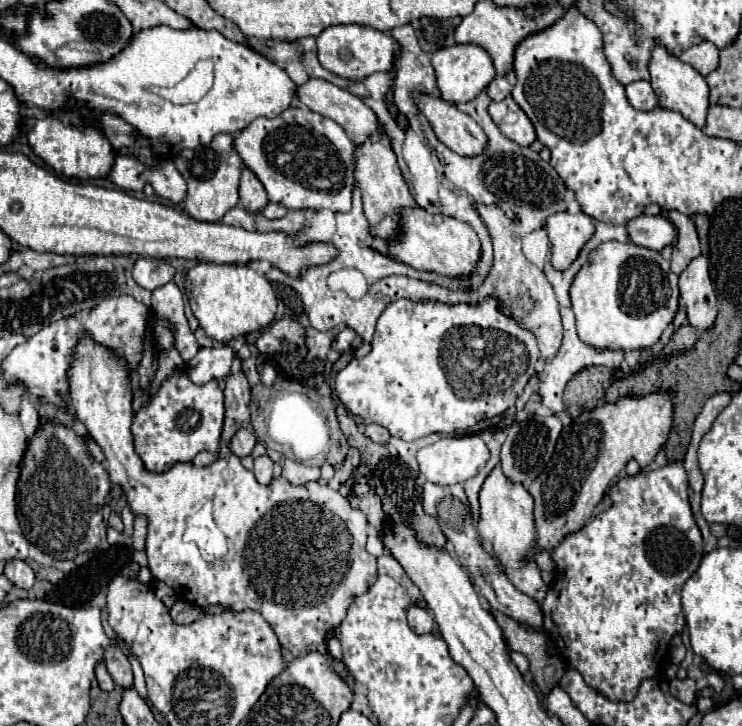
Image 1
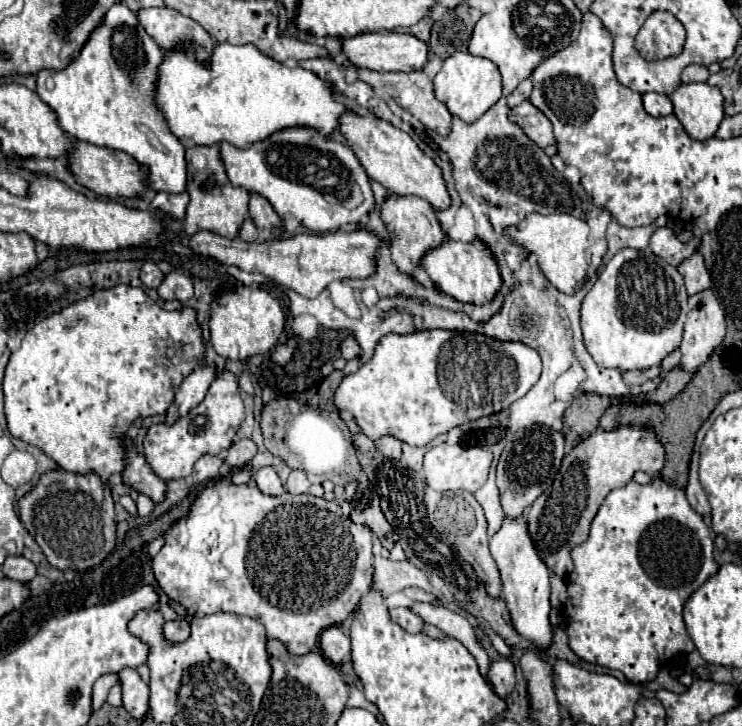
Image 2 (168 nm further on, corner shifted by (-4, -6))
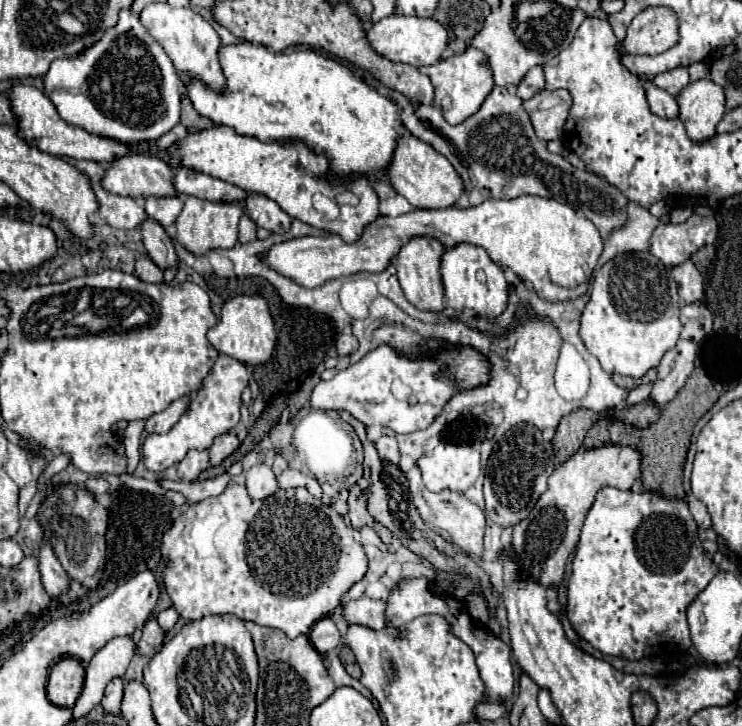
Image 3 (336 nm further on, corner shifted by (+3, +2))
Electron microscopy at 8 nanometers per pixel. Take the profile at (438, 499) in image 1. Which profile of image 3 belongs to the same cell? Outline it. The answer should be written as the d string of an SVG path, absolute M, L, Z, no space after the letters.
M416 466L408 472L408 484L410 484L412 502L418 508L422 520L434 530L442 528L444 534L452 540L452 544L458 546L462 552L466 552L474 558L480 558L482 552L484 552L484 542L482 542L482 536L484 536L484 510L478 508L474 502L470 502L462 492L452 492L452 490L430 492L424 486L420 470Z

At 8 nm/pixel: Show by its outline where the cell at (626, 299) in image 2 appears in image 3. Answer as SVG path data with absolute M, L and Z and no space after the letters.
M630 252L618 254L592 278L590 300L582 312L580 338L608 374L618 372L642 378L678 342L682 330L678 316L678 284L674 284L670 270L650 252L634 252L634 268Z

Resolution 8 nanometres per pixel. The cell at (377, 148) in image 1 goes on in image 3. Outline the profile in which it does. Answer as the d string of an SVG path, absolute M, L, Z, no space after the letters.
M414 236L414 240L408 240L400 252L396 254L396 270L400 286L408 298L410 304L422 310L442 310L442 298L444 298L444 286L440 280L440 256L444 252L444 244L440 240L434 240L432 236Z

